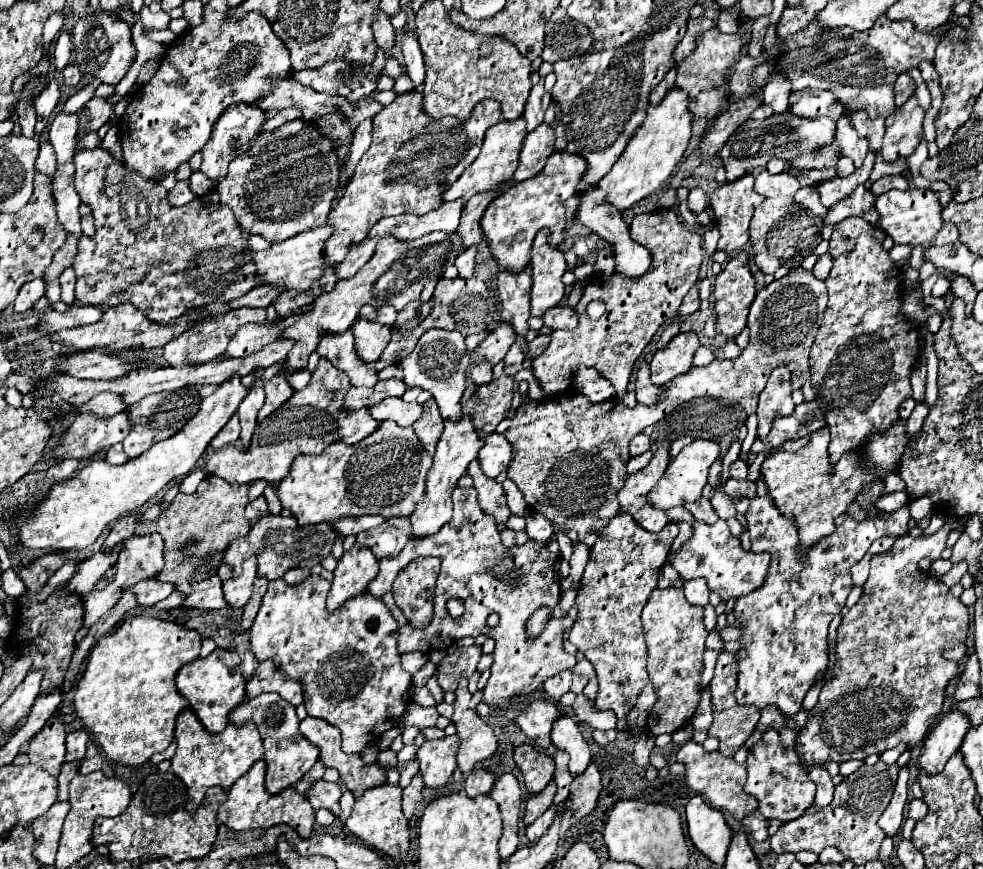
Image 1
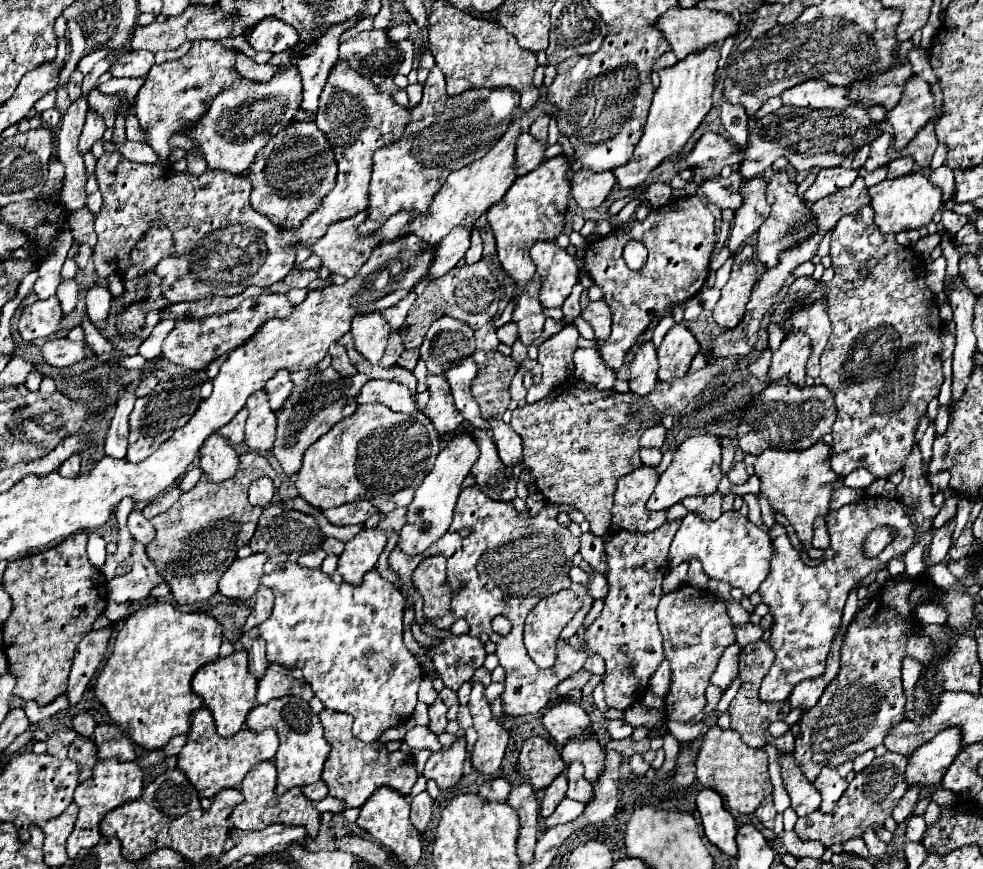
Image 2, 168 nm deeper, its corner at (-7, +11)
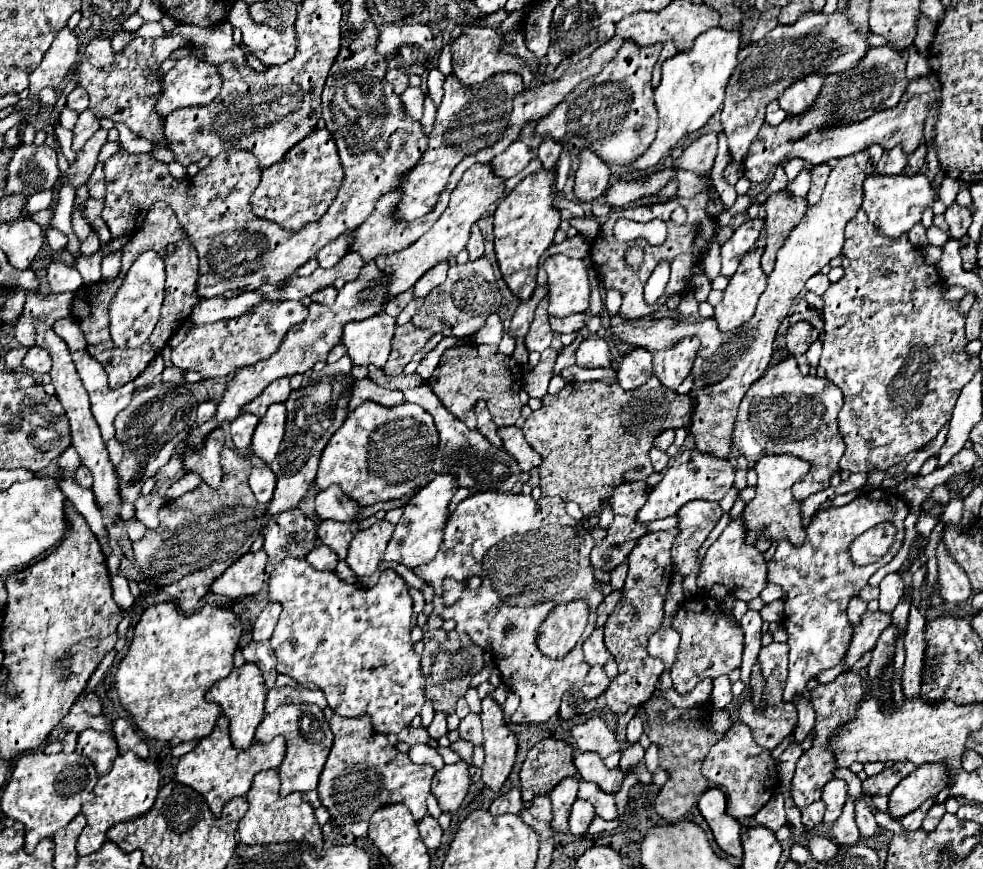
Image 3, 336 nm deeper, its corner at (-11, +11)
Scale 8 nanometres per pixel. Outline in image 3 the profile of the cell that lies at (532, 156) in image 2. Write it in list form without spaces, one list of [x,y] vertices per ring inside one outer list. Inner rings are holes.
[[[519,140],[515,144],[511,144],[505,152],[497,154],[489,166],[495,172],[495,176],[499,178],[511,178],[515,174],[519,174],[533,158],[533,152]]]

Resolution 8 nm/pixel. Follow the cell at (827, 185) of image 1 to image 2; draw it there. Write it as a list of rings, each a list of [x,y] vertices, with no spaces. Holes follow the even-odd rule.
[[[835,166],[835,168],[821,168],[821,172],[817,174],[813,186],[805,192],[805,202],[817,202],[821,198],[825,198],[827,194],[833,194],[841,188],[849,188],[855,178],[859,176],[859,172],[853,172],[853,170],[847,170],[841,168],[841,166]]]

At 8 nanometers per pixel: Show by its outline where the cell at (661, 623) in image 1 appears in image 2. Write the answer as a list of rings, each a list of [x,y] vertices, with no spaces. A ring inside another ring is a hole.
[[[681,586],[661,596],[657,606],[657,622],[663,636],[665,658],[671,662],[671,688],[665,696],[665,716],[673,722],[689,722],[705,706],[705,688],[727,644],[735,642],[733,622],[725,606],[703,590]]]

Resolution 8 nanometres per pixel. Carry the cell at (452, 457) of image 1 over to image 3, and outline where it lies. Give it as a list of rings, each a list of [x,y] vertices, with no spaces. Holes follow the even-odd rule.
[[[439,474],[431,484],[421,488],[403,508],[403,516],[399,524],[395,526],[395,532],[391,536],[391,542],[387,544],[387,550],[383,554],[385,562],[403,564],[407,568],[417,568],[421,564],[427,564],[435,558],[439,544],[443,540],[443,528],[447,522],[447,504],[453,498],[457,490],[455,476],[451,474]]]

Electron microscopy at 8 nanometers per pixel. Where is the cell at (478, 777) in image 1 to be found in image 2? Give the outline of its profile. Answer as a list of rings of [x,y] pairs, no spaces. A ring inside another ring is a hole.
[[[495,778],[495,780],[487,780],[487,782],[481,784],[479,796],[487,798],[487,800],[499,800],[499,802],[505,802],[509,790],[511,790],[511,784],[509,784],[505,778]]]

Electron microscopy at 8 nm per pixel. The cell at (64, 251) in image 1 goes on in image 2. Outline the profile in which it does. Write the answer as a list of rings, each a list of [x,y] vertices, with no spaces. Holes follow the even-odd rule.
[[[85,206],[83,210],[79,212],[73,212],[69,216],[69,226],[71,226],[71,234],[73,234],[73,240],[77,244],[83,244],[87,242],[91,248],[95,246],[95,230],[93,230],[93,214],[89,212],[89,208]]]

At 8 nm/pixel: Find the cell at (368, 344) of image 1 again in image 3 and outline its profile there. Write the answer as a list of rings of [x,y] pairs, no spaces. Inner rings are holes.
[[[379,312],[367,320],[347,324],[343,328],[341,344],[347,348],[347,354],[351,356],[353,364],[375,364],[377,368],[383,368],[391,352],[393,328],[395,318],[385,312]]]

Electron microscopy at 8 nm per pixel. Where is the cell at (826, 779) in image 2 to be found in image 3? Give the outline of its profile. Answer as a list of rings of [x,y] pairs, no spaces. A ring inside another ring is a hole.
[[[829,780],[825,784],[823,796],[821,796],[821,800],[827,806],[825,822],[835,822],[841,816],[845,798],[847,798],[847,784],[845,784],[845,780]]]

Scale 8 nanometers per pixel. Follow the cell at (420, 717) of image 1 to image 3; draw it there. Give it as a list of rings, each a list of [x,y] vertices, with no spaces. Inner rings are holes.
[[[435,714],[435,718],[433,718],[431,726],[427,728],[427,732],[429,732],[431,738],[441,738],[443,734],[447,734],[447,716]]]

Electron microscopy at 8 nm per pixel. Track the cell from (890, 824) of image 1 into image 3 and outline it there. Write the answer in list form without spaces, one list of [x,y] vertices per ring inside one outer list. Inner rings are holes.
[[[927,800],[927,802],[921,804],[921,808],[917,808],[915,812],[911,812],[911,816],[905,816],[905,818],[901,820],[903,830],[905,830],[905,832],[915,832],[915,830],[919,830],[923,818],[927,816],[927,812],[929,812],[929,808],[931,808],[933,804],[935,804],[935,800]]]

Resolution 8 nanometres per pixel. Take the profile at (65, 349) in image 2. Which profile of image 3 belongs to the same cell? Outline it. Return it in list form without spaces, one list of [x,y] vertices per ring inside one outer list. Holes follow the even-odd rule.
[[[39,346],[29,348],[27,356],[23,358],[23,368],[29,370],[29,372],[39,372],[39,374],[49,372],[51,370],[51,356],[49,356],[49,352],[39,348]]]

